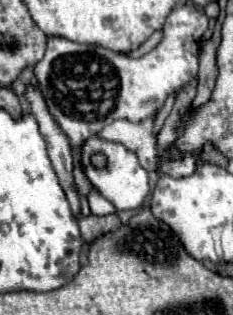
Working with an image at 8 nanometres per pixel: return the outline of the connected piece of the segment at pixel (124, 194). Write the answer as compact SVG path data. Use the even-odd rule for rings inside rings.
M91 135L89 139L85 139L83 149L81 149L81 165L83 171L87 175L87 179L91 181L91 185L107 199L115 205L117 211L121 209L137 209L143 205L145 197L149 195L149 173L139 165L139 159L133 151L129 151L125 145L121 143L113 143L107 139L101 139L99 135ZM97 151L103 151L107 155L107 167L105 169L95 169L89 161L89 157Z

